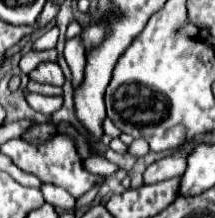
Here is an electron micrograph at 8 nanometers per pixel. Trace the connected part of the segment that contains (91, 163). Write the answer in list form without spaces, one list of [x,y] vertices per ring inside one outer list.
[[[93,150],[93,156],[85,160],[85,168],[87,168],[91,174],[103,174],[103,176],[109,176],[109,174],[115,174],[119,166],[107,162],[103,156],[99,156],[99,154]]]

